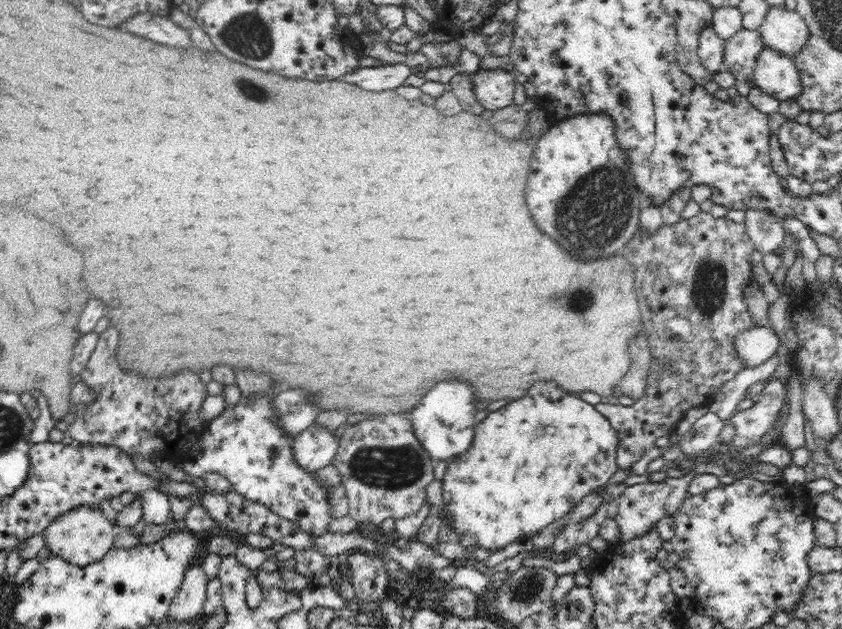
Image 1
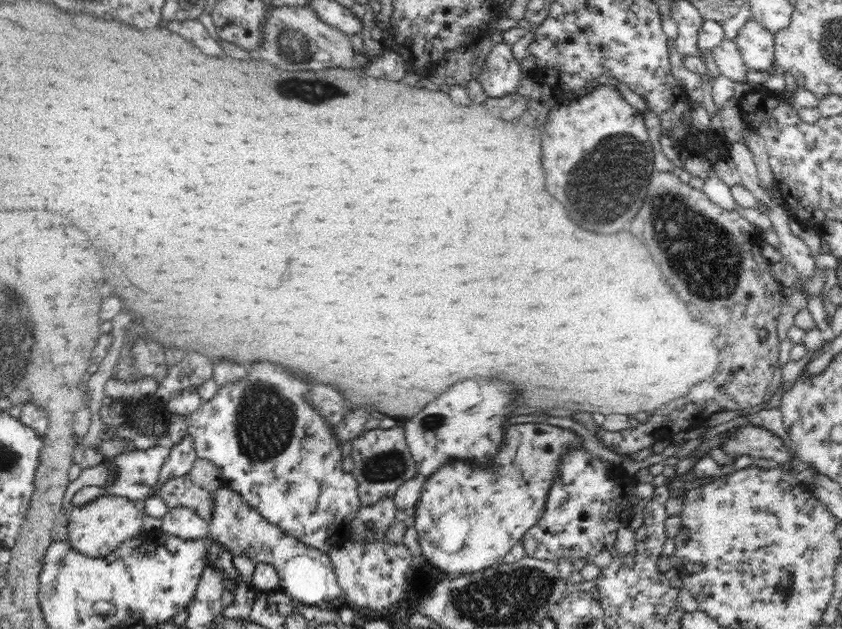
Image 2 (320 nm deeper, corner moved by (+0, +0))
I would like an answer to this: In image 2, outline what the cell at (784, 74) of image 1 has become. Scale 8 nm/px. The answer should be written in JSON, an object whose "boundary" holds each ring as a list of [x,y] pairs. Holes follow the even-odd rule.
{"boundary":[[[751,17],[739,30],[735,41],[748,69],[772,72],[772,63],[775,62],[772,33]]]}

